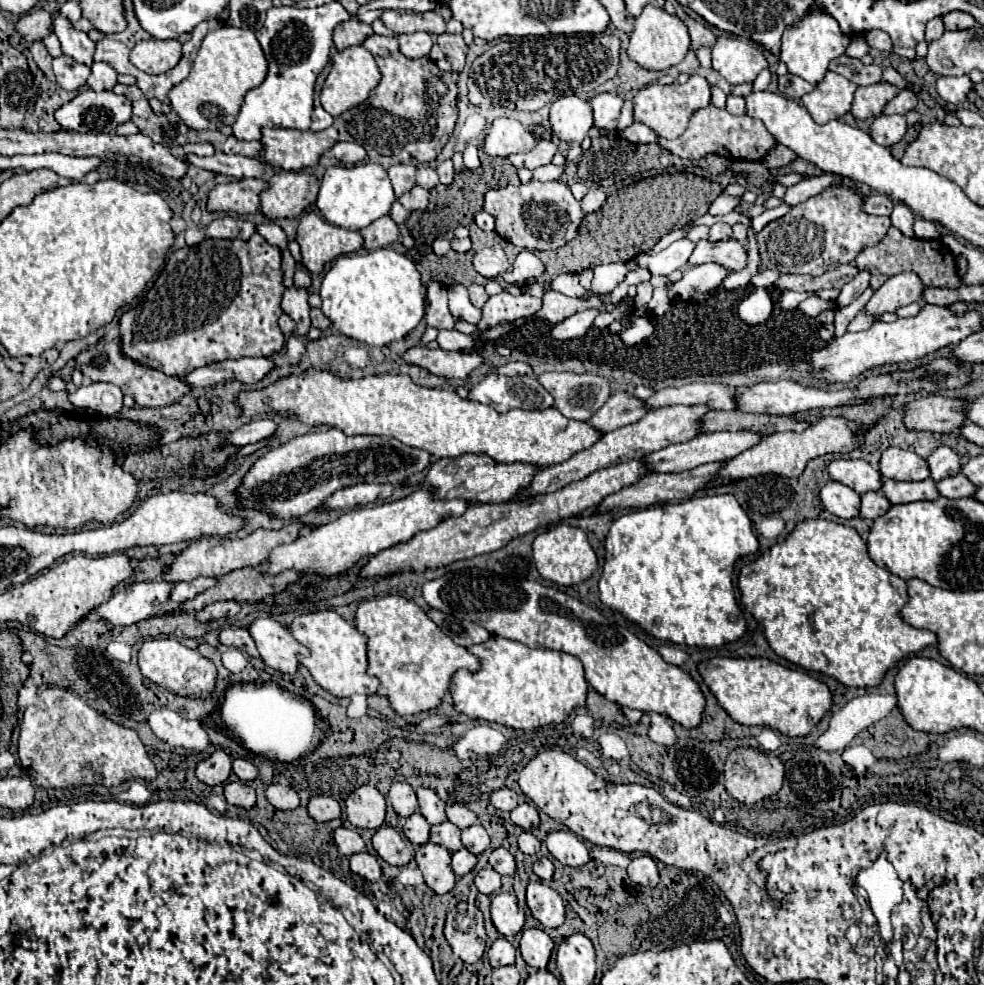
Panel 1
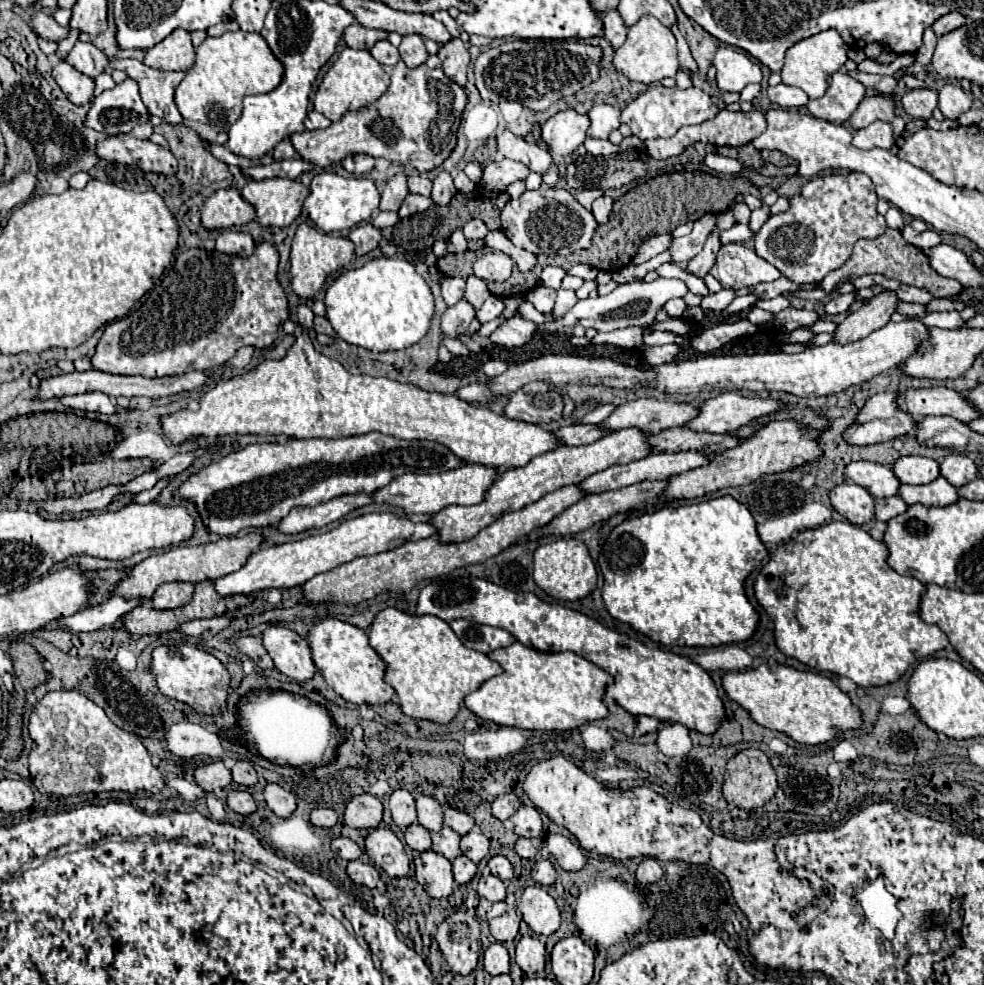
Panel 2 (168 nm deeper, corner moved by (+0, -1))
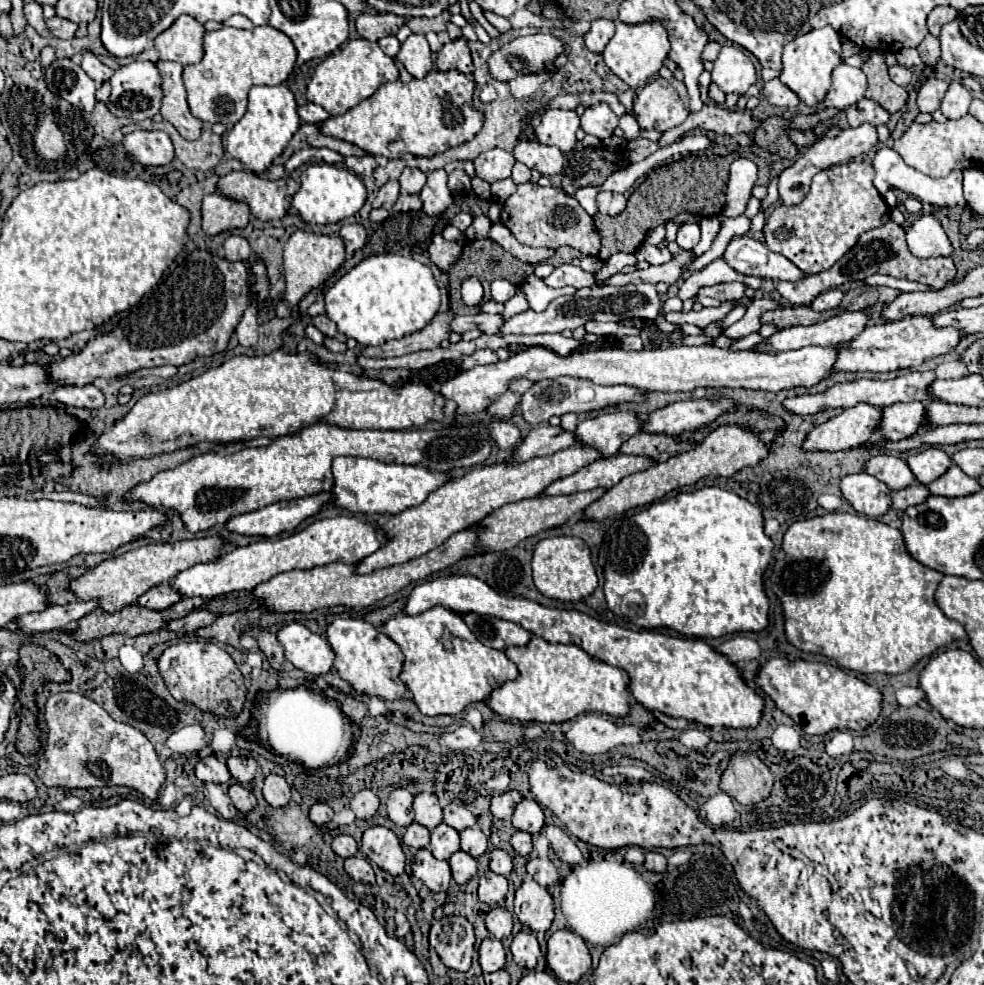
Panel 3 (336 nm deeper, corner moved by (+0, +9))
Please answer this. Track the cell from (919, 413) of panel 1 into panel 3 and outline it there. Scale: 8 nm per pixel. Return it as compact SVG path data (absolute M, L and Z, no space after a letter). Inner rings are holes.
M858 402L842 414L816 426L804 440L808 450L846 450L870 442L880 428L882 408Z

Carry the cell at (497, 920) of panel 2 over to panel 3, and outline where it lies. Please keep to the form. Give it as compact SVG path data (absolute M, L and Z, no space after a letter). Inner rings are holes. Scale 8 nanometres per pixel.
M492 906L486 916L486 928L498 940L504 940L512 932L512 914L504 906Z

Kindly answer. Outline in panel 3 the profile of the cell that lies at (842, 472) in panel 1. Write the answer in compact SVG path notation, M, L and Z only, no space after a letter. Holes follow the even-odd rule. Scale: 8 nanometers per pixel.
M892 454L872 456L870 460L864 462L864 472L882 480L890 490L900 490L910 484L916 484L916 478L912 476L908 464Z

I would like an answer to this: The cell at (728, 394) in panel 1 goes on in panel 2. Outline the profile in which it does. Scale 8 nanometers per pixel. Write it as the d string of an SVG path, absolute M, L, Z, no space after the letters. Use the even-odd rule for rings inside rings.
M640 398L618 406L598 426L604 432L616 432L622 428L638 428L644 434L658 434L660 430L682 426L694 418L698 408L694 404L676 404L656 398Z

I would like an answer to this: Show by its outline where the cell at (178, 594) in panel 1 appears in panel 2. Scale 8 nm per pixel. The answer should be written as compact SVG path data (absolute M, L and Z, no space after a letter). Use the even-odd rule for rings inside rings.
M172 582L160 586L152 596L152 608L156 610L172 610L188 604L192 600L194 584L190 582Z

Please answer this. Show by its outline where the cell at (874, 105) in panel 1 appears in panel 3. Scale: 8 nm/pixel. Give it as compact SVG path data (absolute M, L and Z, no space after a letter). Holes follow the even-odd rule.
M862 98L854 106L850 106L846 110L846 116L848 116L850 126L860 126L862 122L870 122L870 124L880 126L890 120L890 112L886 108L882 108L878 102L868 100L868 98Z

